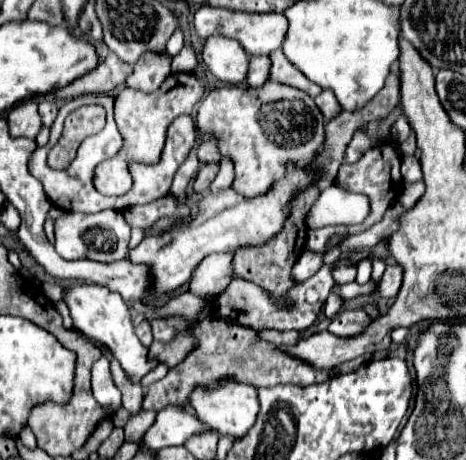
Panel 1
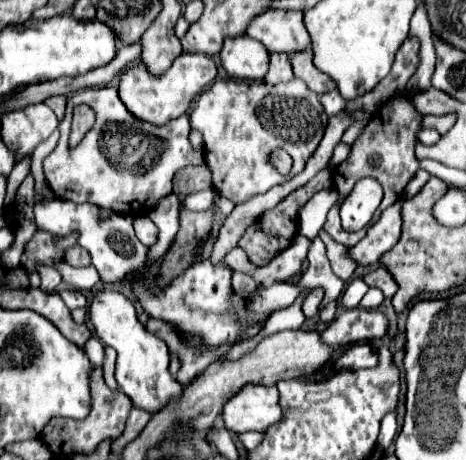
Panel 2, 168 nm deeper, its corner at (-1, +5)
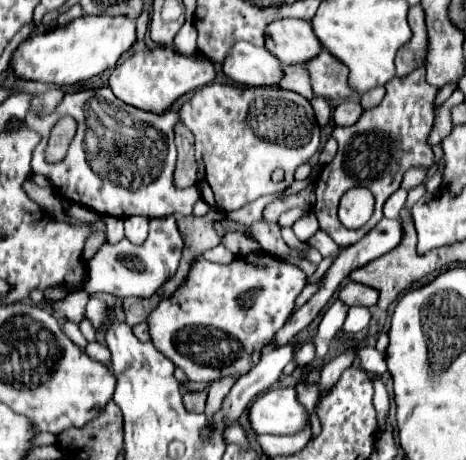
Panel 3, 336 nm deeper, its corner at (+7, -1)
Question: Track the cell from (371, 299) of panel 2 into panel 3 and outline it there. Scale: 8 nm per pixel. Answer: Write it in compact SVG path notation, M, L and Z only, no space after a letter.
M350 307L346 321L344 321L344 329L346 333L360 333L362 329L366 329L370 323L370 311L366 307Z

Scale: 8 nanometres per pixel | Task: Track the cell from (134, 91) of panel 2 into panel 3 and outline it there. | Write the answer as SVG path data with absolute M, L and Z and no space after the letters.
M156 47L156 49L144 49L128 59L124 59L110 75L110 89L114 95L134 107L146 109L146 111L166 111L180 95L194 91L206 83L212 83L216 77L214 63L202 55L186 57L178 53L174 47Z

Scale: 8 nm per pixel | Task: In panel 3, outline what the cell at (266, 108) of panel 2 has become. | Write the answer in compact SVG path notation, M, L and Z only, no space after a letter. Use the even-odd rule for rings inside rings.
M208 83L200 89L196 89L196 93L182 105L180 109L180 117L184 121L184 125L192 131L194 135L194 141L196 141L196 161L198 161L198 191L202 195L202 199L208 203L212 209L218 209L222 211L236 211L240 207L244 207L246 203L252 203L256 201L258 197L262 195L270 195L270 193L278 193L282 191L284 187L288 187L292 181L294 181L294 169L302 163L306 163L322 145L320 141L320 127L316 123L316 117L314 117L314 111L312 111L312 105L308 99L304 99L302 95L294 93L294 91L286 91L286 89L280 89L280 87L242 87L242 85L230 85L230 83ZM274 169L284 169L284 181L282 183L272 183L270 175Z

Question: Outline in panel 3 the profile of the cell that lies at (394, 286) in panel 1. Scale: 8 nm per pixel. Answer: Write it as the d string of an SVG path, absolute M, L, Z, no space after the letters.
M344 283L344 287L338 291L338 299L344 305L362 305L362 307L372 307L378 301L378 291L360 283Z

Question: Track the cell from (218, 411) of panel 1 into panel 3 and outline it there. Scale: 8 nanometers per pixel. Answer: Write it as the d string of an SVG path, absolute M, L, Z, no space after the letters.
M294 387L270 389L250 407L250 425L256 433L294 435L284 431L302 431L310 425L310 415L300 405Z

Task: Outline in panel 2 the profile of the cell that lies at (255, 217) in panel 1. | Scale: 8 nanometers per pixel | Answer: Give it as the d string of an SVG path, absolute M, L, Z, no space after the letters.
M136 217L134 219L134 231L136 231L136 237L146 245L146 247L152 247L158 239L158 227L146 217Z

